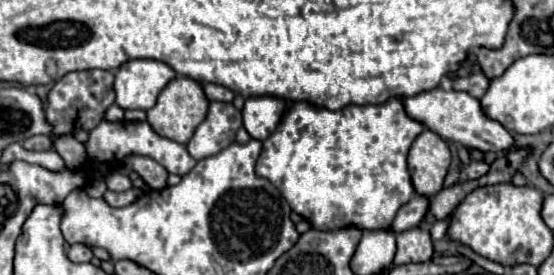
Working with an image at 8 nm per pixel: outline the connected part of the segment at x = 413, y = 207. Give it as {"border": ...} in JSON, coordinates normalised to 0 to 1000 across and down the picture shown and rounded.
{"border":[[[745,705],[742,735],[735,735],[717,771],[717,785],[713,785],[709,815],[706,815],[706,836],[709,844],[727,844],[727,836],[760,822],[760,807],[767,800],[771,771],[774,771],[774,720],[764,713],[764,705]]]}

